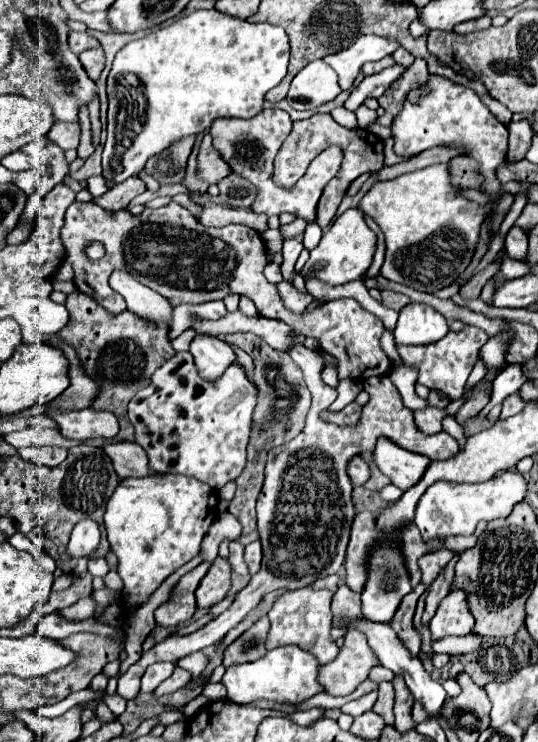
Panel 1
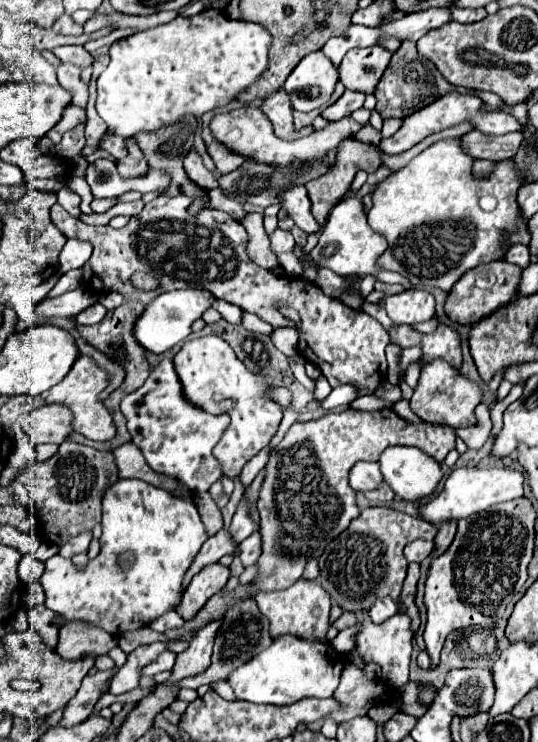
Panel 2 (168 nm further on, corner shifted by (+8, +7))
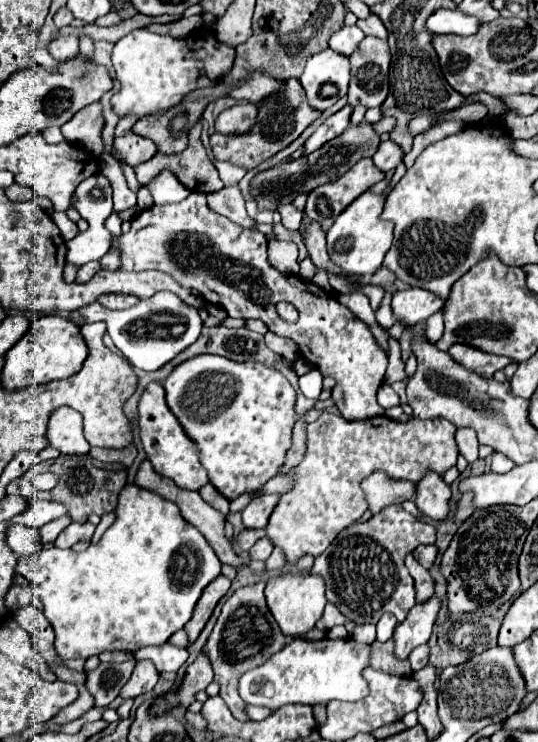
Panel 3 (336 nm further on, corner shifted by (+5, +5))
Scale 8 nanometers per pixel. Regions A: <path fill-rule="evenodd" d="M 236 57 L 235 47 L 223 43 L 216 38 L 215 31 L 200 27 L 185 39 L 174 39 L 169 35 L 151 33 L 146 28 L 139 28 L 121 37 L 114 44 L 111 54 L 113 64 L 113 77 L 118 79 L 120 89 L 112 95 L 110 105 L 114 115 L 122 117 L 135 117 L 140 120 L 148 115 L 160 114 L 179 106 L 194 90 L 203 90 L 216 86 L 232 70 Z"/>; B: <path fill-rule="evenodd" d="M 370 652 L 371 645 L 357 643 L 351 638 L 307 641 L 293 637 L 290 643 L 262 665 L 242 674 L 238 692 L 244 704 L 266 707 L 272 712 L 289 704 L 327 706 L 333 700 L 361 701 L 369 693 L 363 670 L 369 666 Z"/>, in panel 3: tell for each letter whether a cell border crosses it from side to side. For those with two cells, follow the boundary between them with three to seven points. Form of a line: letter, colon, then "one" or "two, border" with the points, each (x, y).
A: one
B: one

